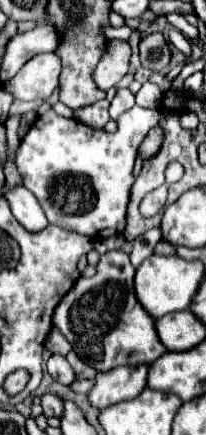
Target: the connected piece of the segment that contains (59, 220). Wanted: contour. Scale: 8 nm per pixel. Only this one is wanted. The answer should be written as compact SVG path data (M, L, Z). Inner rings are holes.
M135 105L118 120L118 130L114 134L106 130L94 130L74 118L58 116L52 108L38 116L30 126L28 134L22 138L16 166L24 180L24 186L38 198L46 218L50 224L92 236L92 238L108 238L114 234L122 234L126 228L126 206L130 200L130 188L134 184L134 158L138 146L150 128L158 126L160 110L142 108ZM62 178L90 178L90 188L96 194L96 202L92 210L78 218L66 218L66 210L58 210L58 182Z

